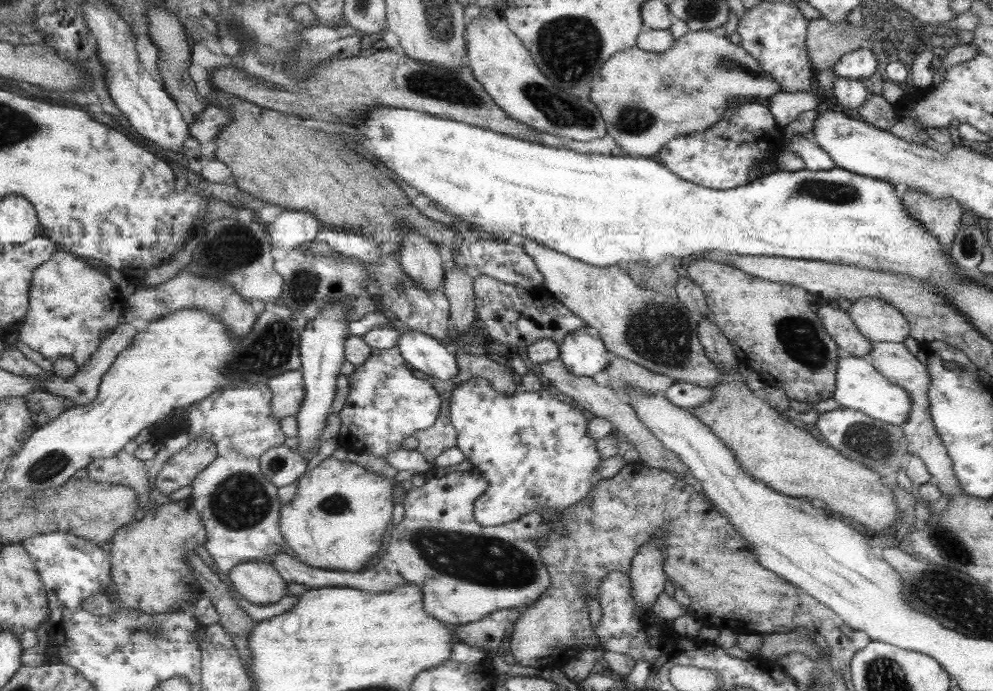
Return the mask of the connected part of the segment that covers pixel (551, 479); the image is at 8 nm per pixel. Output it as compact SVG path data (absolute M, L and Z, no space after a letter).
M486 378L470 379L453 391L449 413L458 448L466 460L489 479L489 488L475 504L477 522L483 527L506 525L534 511L542 514L547 508L562 515L562 509L586 500L594 484L604 479L596 472L601 452L597 448L597 440L588 434L588 420L546 390L522 391L508 396L494 389Z

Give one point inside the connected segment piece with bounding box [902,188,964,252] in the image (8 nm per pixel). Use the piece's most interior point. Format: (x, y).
(942, 216)

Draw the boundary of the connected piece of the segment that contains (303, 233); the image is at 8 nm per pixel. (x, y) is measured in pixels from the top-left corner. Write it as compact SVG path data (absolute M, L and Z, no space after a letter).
M284 209L274 218L272 223L267 224L267 233L269 234L272 248L276 254L279 254L296 249L298 246L304 244L304 242L308 242L308 240L313 240L322 228L322 222L316 216L312 216L310 212Z

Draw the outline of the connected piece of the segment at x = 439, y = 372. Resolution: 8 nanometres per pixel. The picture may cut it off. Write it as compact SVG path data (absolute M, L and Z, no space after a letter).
M421 331L404 333L397 341L397 348L410 366L432 378L448 381L458 374L456 356L440 340Z

